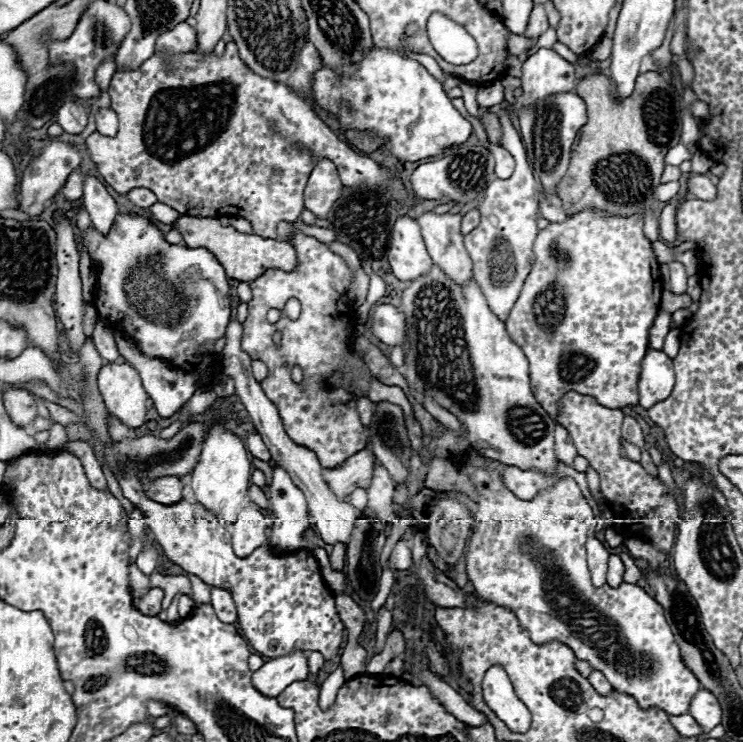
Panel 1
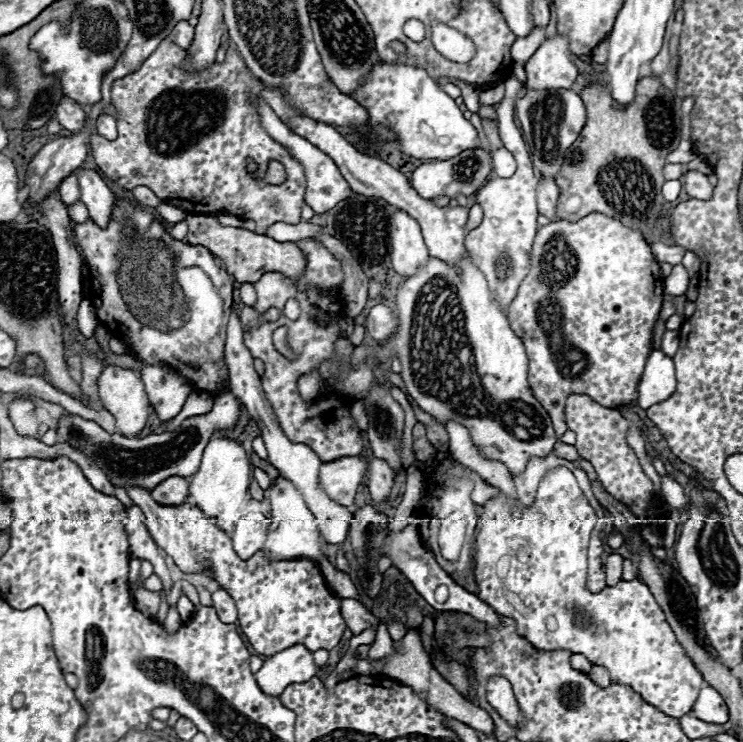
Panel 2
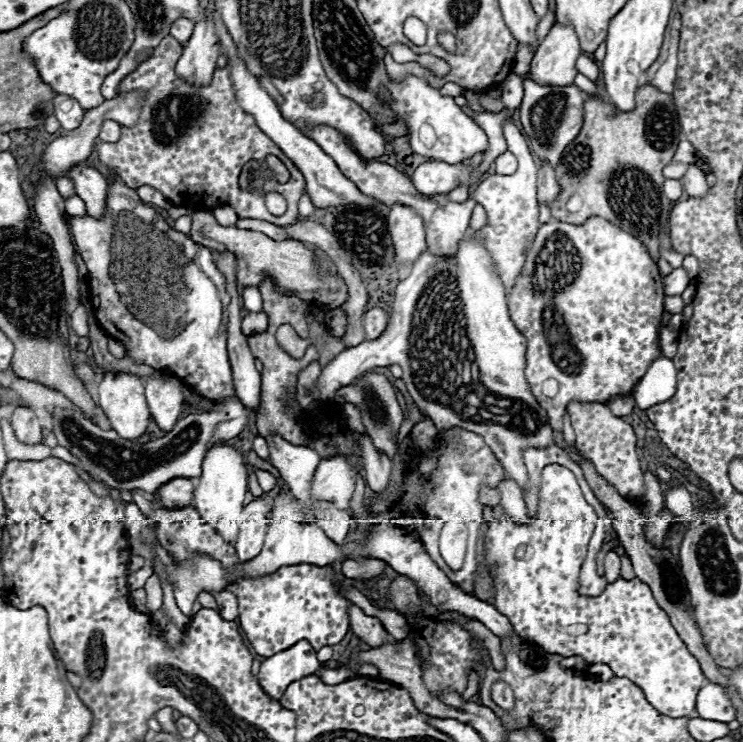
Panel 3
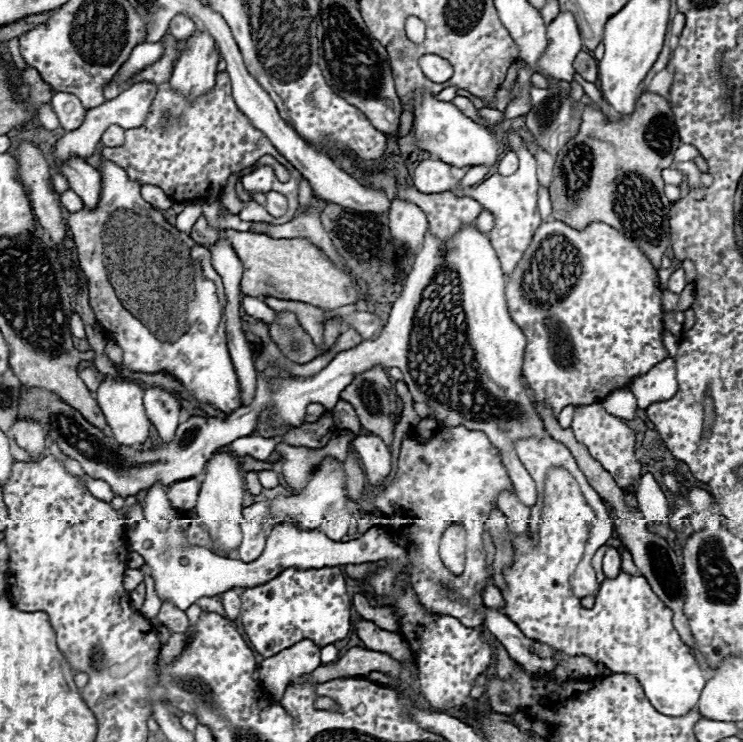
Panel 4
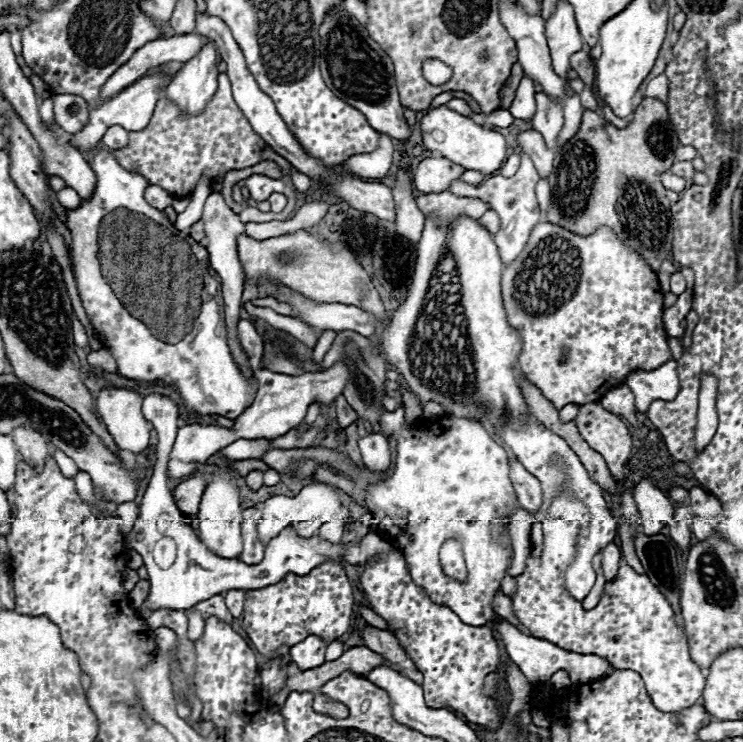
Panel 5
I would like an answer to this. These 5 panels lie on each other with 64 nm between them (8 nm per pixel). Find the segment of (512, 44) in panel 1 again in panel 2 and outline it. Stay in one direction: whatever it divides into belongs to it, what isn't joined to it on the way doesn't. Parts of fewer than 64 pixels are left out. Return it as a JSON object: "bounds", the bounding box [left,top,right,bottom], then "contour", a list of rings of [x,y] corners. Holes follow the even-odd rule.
{"bounds":[512,28,546,66],"contour":[[[534,28],[528,38],[516,40],[514,46],[512,46],[512,58],[514,58],[514,62],[520,64],[520,66],[524,66],[530,60],[530,56],[538,50],[538,46],[544,42],[544,38],[546,38],[546,28]]]}

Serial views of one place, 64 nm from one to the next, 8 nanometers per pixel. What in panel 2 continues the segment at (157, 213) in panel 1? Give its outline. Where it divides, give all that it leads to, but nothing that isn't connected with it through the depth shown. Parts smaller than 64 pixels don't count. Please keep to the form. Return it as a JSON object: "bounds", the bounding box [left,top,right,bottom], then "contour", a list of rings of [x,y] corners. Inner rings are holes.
{"bounds":[156,204,188,224],"contour":[[[160,204],[160,206],[156,206],[156,208],[158,208],[158,214],[160,214],[166,222],[172,222],[172,224],[176,224],[176,222],[180,222],[180,220],[184,220],[184,218],[188,216],[184,210],[180,210],[180,208],[176,208],[176,206]]]}

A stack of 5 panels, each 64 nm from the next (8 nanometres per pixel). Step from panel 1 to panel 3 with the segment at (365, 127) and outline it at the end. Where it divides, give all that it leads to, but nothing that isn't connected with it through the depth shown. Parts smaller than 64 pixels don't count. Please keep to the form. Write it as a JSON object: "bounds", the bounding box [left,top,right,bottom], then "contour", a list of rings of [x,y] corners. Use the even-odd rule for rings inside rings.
{"bounds":[388,76,488,164],"contour":[[[408,76],[404,82],[388,84],[392,100],[388,106],[396,112],[396,120],[408,124],[410,146],[416,154],[428,156],[432,160],[442,160],[448,164],[460,164],[480,152],[488,152],[488,138],[484,130],[456,106],[454,98],[442,96],[438,90],[430,88],[422,78]]]}

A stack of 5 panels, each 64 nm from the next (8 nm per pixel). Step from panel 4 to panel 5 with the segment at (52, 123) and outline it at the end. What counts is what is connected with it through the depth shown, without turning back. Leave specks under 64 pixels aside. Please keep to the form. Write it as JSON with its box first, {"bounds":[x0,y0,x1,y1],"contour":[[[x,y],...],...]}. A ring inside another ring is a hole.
{"bounds":[40,98,54,124],"contour":[[[52,98],[42,100],[42,104],[40,104],[40,118],[42,118],[46,124],[52,124],[52,122],[54,122],[54,112],[52,112],[52,108],[54,108]]]}

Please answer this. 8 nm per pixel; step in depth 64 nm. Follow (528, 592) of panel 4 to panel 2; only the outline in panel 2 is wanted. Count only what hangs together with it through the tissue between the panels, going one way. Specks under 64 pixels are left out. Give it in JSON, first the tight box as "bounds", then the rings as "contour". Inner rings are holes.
{"bounds":[474,468,704,718],"contour":[[[552,468],[546,472],[544,480],[540,482],[538,486],[538,494],[536,494],[536,502],[532,504],[532,508],[526,508],[520,504],[518,512],[514,512],[510,508],[510,502],[504,494],[498,494],[498,498],[492,498],[488,500],[484,506],[484,514],[480,516],[480,530],[478,530],[478,536],[476,536],[476,556],[474,556],[474,576],[476,576],[476,582],[480,586],[480,598],[484,602],[488,602],[500,616],[508,616],[512,620],[516,620],[516,630],[520,636],[524,636],[532,646],[536,646],[538,650],[568,650],[572,654],[582,654],[586,656],[592,664],[600,664],[600,666],[606,666],[610,670],[610,678],[612,682],[622,682],[622,684],[628,684],[632,686],[638,694],[642,694],[642,698],[652,704],[654,708],[658,708],[660,712],[664,712],[666,716],[672,716],[672,718],[682,718],[686,714],[690,714],[694,702],[696,702],[696,696],[700,692],[700,688],[704,686],[704,680],[702,680],[702,674],[698,672],[698,668],[694,666],[694,662],[686,656],[682,644],[676,640],[676,634],[672,632],[670,624],[666,622],[664,618],[664,612],[660,610],[660,606],[656,604],[654,596],[650,594],[648,586],[642,584],[640,580],[632,580],[632,582],[626,582],[626,580],[620,580],[615,586],[606,586],[602,592],[598,594],[592,594],[586,590],[586,550],[588,550],[588,540],[590,540],[590,532],[594,530],[594,510],[590,508],[588,500],[584,498],[582,490],[578,488],[578,482],[574,478],[574,474],[568,470],[568,468]]]}

